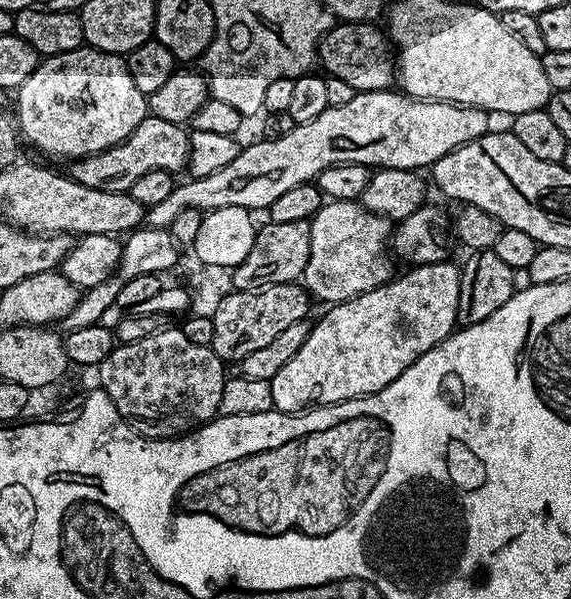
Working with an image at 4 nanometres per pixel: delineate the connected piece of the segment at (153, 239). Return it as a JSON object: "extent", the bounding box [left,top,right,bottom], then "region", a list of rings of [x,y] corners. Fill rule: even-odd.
{"extent":[63,224,182,331],"region":[[[142,224],[137,229],[130,231],[124,241],[121,242],[121,259],[112,278],[95,284],[95,288],[84,291],[78,297],[75,308],[63,319],[66,331],[87,328],[102,321],[101,318],[109,309],[114,309],[119,288],[127,280],[135,280],[135,276],[147,276],[148,274],[168,275],[167,272],[180,260],[182,251],[173,238],[173,233],[164,226],[151,226]]]}

